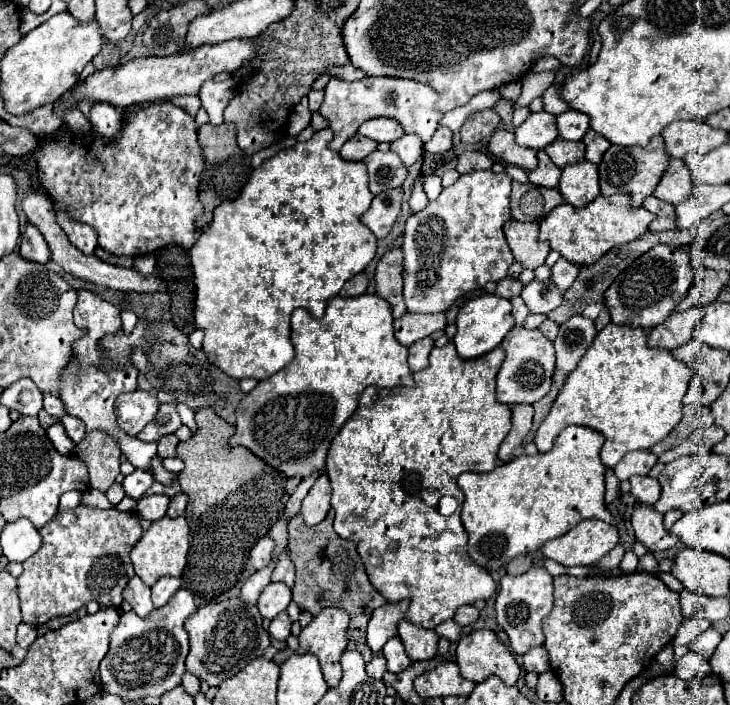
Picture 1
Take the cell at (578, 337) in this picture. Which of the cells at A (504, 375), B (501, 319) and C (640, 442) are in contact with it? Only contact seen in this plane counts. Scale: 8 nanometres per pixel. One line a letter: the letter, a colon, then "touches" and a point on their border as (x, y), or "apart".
A: touches (555, 356)
B: apart
C: touches (583, 354)

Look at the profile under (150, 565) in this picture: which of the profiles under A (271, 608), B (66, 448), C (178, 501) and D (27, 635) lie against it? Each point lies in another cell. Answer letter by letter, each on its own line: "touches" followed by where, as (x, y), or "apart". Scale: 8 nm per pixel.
A: apart
B: apart
C: touches (174, 517)
D: apart

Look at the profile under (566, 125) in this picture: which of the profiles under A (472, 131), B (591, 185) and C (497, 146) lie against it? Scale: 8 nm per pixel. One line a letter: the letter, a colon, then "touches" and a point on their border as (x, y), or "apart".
A: apart
B: apart
C: apart

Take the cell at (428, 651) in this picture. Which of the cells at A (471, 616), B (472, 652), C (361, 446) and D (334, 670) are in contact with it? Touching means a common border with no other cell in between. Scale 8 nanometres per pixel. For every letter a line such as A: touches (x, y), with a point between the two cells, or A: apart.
A: apart
B: apart
C: touches (418, 625)
D: apart

